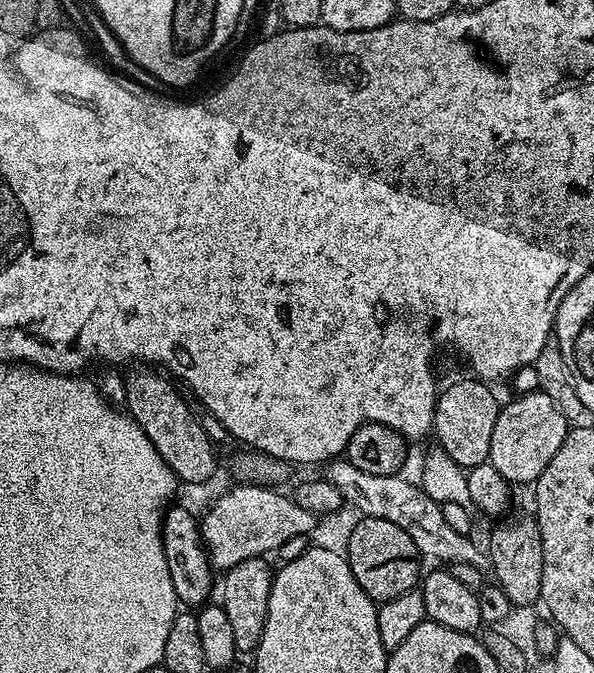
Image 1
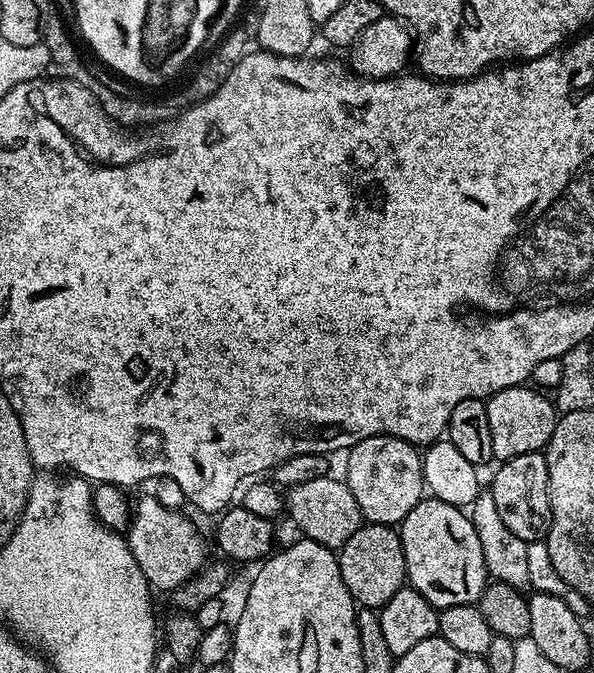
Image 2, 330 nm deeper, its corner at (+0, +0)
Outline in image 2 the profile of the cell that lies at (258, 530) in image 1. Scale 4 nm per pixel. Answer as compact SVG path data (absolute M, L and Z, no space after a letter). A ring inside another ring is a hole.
M146 494L137 504L135 501L134 507L131 509L130 523L126 533L128 549L134 554L142 574L148 579L149 585L153 589L164 588L163 590L171 590L182 586L182 582L189 580L206 563L204 544L200 541L200 536L196 533L195 526L183 514L183 511L162 506L162 503L156 500L152 494Z

